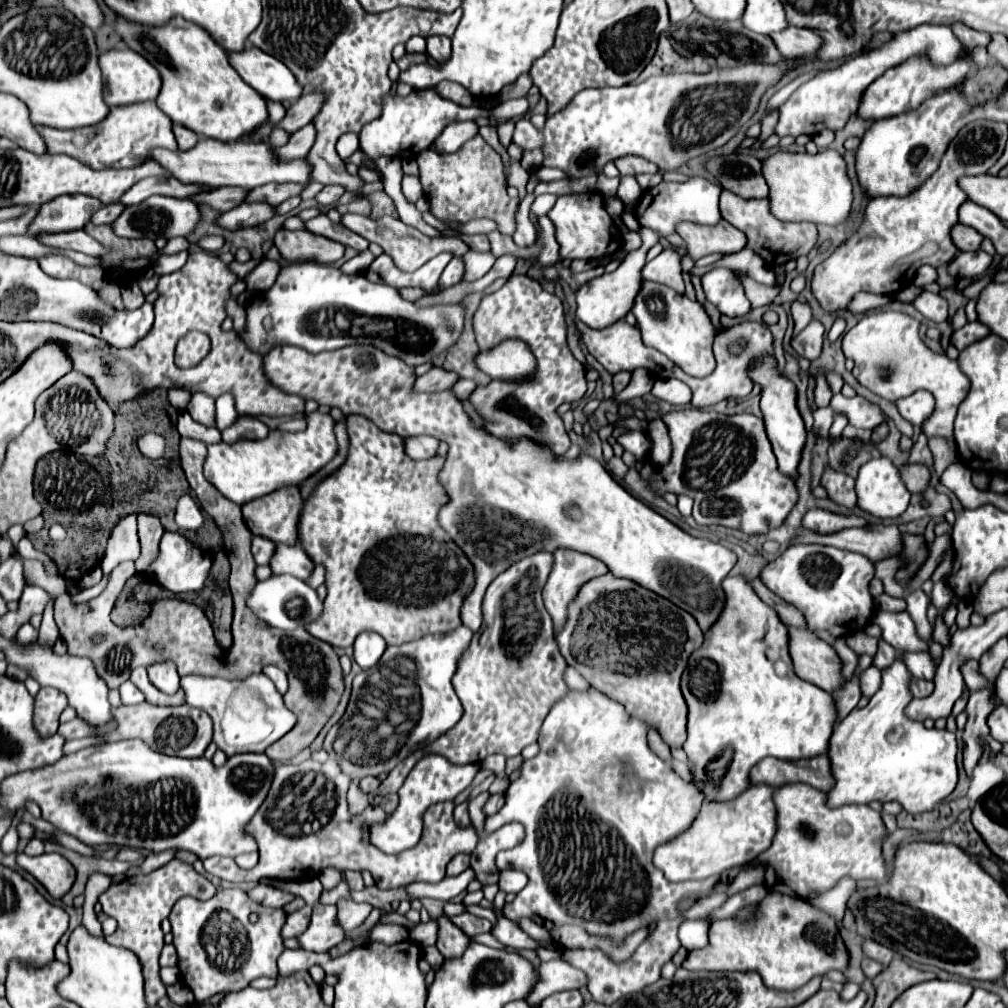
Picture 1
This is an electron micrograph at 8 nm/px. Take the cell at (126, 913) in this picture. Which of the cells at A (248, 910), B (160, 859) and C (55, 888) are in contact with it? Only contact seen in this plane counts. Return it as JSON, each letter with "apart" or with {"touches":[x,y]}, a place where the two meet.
{"A":{"touches":[193,898]},"B":{"touches":[157,868]},"C":"apart"}

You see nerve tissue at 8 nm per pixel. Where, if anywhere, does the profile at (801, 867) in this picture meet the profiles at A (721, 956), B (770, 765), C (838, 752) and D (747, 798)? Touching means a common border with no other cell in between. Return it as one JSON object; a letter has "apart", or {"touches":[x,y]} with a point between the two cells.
{"A":{"touches":[794,897]},"B":{"touches":[805,784]},"C":{"touches":[843,804]},"D":{"touches":[777,825]}}

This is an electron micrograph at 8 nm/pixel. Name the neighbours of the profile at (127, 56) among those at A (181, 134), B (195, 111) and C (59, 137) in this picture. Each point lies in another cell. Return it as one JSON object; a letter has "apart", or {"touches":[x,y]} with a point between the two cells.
{"A":"apart","B":{"touches":[151,64]},"C":{"touches":[133,105]}}

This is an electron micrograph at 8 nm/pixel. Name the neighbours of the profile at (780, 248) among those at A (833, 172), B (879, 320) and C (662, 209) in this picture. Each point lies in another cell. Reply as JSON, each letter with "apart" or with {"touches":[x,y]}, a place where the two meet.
{"A":{"touches":[787,220]},"B":"apart","C":{"touches":[718,205]}}

